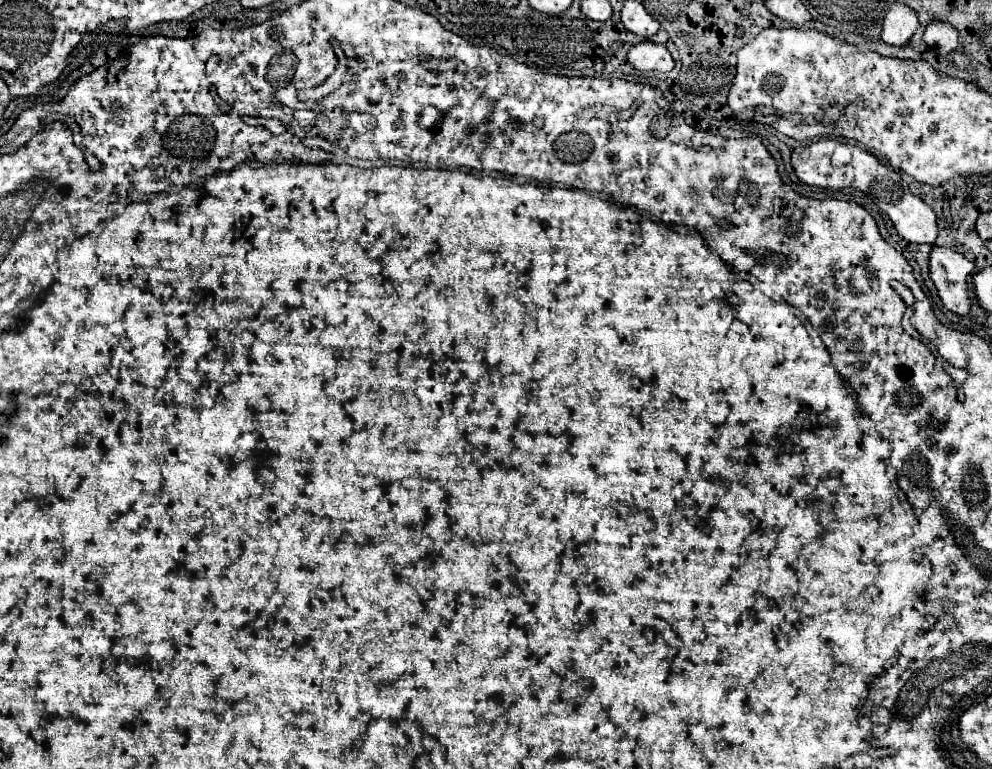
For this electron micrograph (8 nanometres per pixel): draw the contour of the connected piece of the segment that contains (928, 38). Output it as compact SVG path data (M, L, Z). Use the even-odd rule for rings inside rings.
M931 21L925 29L925 35L923 35L923 41L937 49L941 55L953 51L957 47L957 37L959 33L951 29L951 25L945 25L945 21Z

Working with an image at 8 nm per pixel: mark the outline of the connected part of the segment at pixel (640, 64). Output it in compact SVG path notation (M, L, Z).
M641 41L633 45L627 59L635 69L641 69L641 71L651 71L651 69L671 71L675 67L675 61L669 49L665 45L651 43L651 41Z

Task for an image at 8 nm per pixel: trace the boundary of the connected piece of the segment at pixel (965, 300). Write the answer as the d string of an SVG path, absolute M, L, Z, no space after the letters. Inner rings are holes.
M935 247L929 259L931 279L939 291L943 305L959 315L967 315L971 309L969 289L967 289L967 275L971 275L975 265L965 259L963 255Z

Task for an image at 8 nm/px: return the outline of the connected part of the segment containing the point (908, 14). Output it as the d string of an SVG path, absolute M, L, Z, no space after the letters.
M897 1L883 15L881 39L889 45L905 45L917 29L919 29L917 13L913 13L913 9Z

